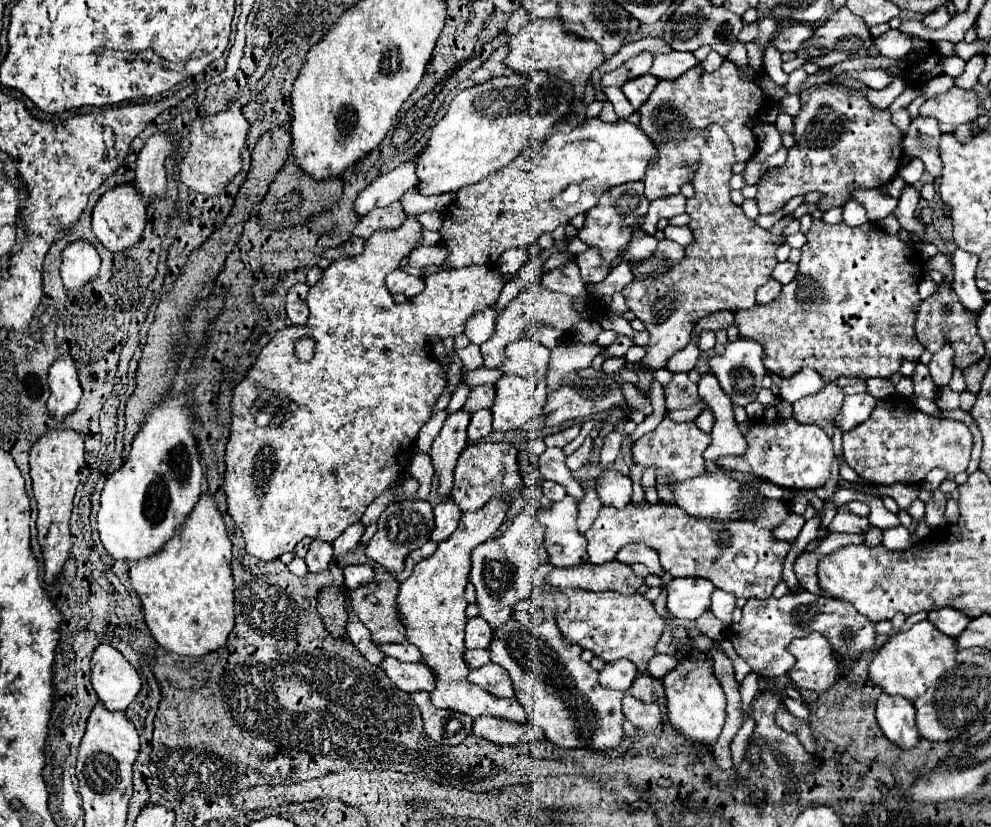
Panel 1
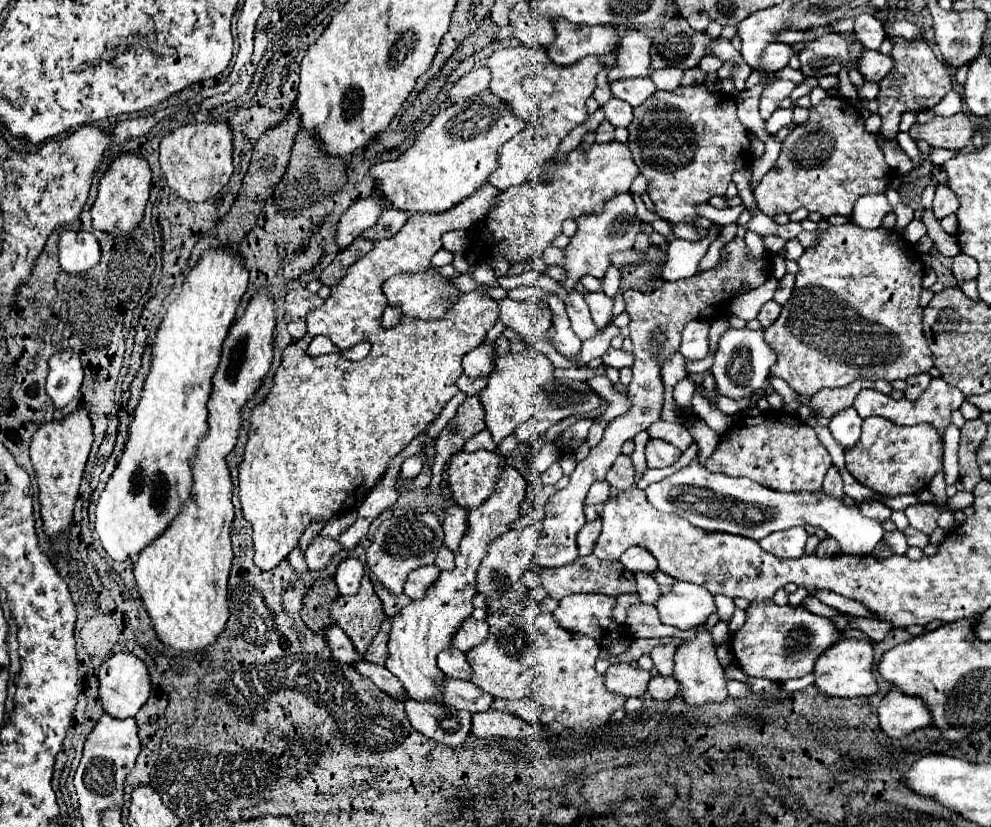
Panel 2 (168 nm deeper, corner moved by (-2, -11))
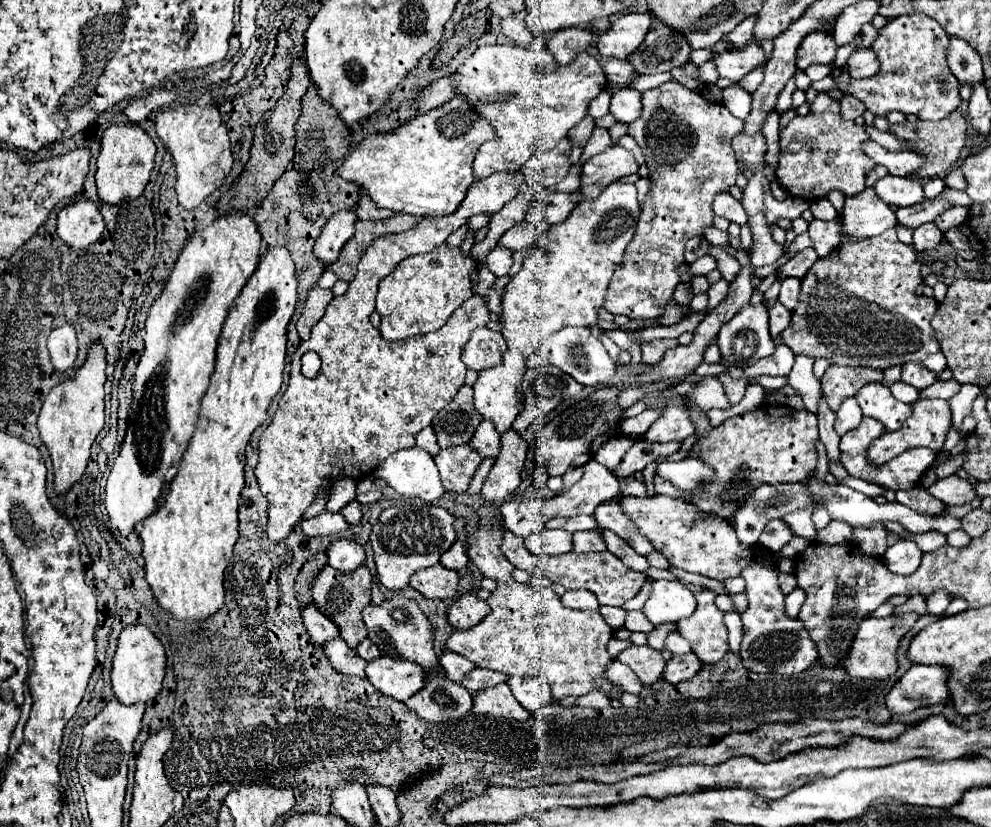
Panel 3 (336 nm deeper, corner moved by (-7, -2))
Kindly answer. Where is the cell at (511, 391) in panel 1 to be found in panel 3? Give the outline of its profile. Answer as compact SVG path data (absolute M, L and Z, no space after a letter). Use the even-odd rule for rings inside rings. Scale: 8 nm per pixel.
M614 182L606 186L598 198L578 204L564 222L552 226L548 234L542 234L538 238L538 248L524 260L522 270L508 282L500 316L508 350L502 354L502 364L482 370L474 384L476 410L484 418L492 420L500 434L512 428L514 418L524 408L520 406L520 380L526 372L526 360L536 352L540 340L554 334L564 324L596 324L596 310L602 308L608 282L614 274L614 264L622 260L624 248L636 232L638 216L640 206L634 184Z

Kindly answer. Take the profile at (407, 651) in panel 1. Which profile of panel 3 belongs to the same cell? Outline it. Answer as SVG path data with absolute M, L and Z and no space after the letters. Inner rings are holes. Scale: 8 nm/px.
M364 640L358 648L356 648L356 652L358 652L358 656L362 656L364 660L376 660L376 658L380 658L382 656L382 652L380 652L380 648L372 642L372 640Z

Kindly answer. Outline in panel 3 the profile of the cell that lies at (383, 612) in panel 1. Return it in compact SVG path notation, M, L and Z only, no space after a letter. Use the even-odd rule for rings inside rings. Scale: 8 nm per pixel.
M324 566L312 588L312 598L314 598L316 608L324 616L328 616L332 622L338 624L340 634L350 648L356 648L368 636L368 632L364 628L364 620L362 620L362 608L366 608L366 604L370 604L370 596L372 596L372 574L366 566L362 566L350 574L340 574L334 568Z

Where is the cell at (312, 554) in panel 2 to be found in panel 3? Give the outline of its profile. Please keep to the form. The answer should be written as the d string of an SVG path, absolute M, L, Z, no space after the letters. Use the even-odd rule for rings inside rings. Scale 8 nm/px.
M324 510L316 518L300 522L300 528L306 536L330 536L348 530L348 522L344 520L344 516Z

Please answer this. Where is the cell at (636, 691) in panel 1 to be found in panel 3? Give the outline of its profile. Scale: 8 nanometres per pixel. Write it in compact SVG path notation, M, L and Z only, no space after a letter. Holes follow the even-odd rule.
M694 654L674 656L672 660L666 662L664 680L670 682L670 684L680 684L684 680L690 680L700 668L702 668L702 664L700 664L700 660Z

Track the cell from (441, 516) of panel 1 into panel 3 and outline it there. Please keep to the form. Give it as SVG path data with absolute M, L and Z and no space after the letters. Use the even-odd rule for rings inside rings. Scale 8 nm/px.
M456 540L452 544L452 548L448 548L448 552L444 552L444 556L440 558L440 564L450 568L450 570L462 570L468 564L468 556L466 556L466 548L460 540Z

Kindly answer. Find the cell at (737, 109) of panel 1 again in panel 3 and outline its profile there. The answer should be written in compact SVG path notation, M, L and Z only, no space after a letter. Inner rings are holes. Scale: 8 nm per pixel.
M672 80L658 88L642 92L642 114L634 122L628 124L628 134L638 142L646 156L646 166L656 166L650 172L652 188L644 200L642 214L638 220L638 228L630 244L626 246L622 266L616 268L608 294L604 300L604 308L612 314L628 314L630 318L658 318L668 298L676 288L678 274L674 272L684 262L684 244L692 236L704 234L706 226L712 226L712 200L718 192L730 190L734 186L738 168L736 168L736 152L732 152L732 136L740 132L744 122L730 114L724 104L714 104L704 98L702 92L690 90L680 82Z

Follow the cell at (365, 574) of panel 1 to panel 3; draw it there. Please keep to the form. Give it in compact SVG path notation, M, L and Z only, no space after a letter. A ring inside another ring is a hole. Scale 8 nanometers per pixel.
M336 540L328 548L328 564L338 572L354 572L366 562L364 548L354 540Z

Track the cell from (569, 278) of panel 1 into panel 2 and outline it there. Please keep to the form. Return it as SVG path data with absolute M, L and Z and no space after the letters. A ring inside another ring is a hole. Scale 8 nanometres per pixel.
M577 291L569 293L567 315L569 315L569 321L571 321L573 331L575 331L583 341L585 341L585 339L591 339L591 337L597 335L597 327L595 327L593 321L591 321L589 307L587 307L585 299L581 297L581 293L577 293Z

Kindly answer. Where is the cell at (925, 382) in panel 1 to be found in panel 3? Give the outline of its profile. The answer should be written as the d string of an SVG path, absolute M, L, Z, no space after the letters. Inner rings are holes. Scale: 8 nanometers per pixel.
M908 362L904 364L904 370L902 370L902 382L922 390L926 386L930 386L932 382L936 380L936 374L928 372L928 368L924 368L922 364L916 364L916 362Z

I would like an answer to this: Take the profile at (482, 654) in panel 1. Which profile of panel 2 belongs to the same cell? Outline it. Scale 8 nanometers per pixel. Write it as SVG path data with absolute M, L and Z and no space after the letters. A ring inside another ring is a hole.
M455 647L445 649L443 653L439 653L437 665L439 665L439 669L441 669L447 677L457 677L457 679L465 679L465 681L471 679L471 667L467 665L465 653L461 653L461 651L455 649Z

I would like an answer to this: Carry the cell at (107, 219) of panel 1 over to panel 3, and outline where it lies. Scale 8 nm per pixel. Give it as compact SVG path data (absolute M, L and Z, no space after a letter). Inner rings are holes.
M116 124L110 126L102 136L102 148L96 160L96 186L98 196L104 204L118 206L124 200L142 196L146 184L150 182L150 172L154 168L156 144L152 138L136 124Z

